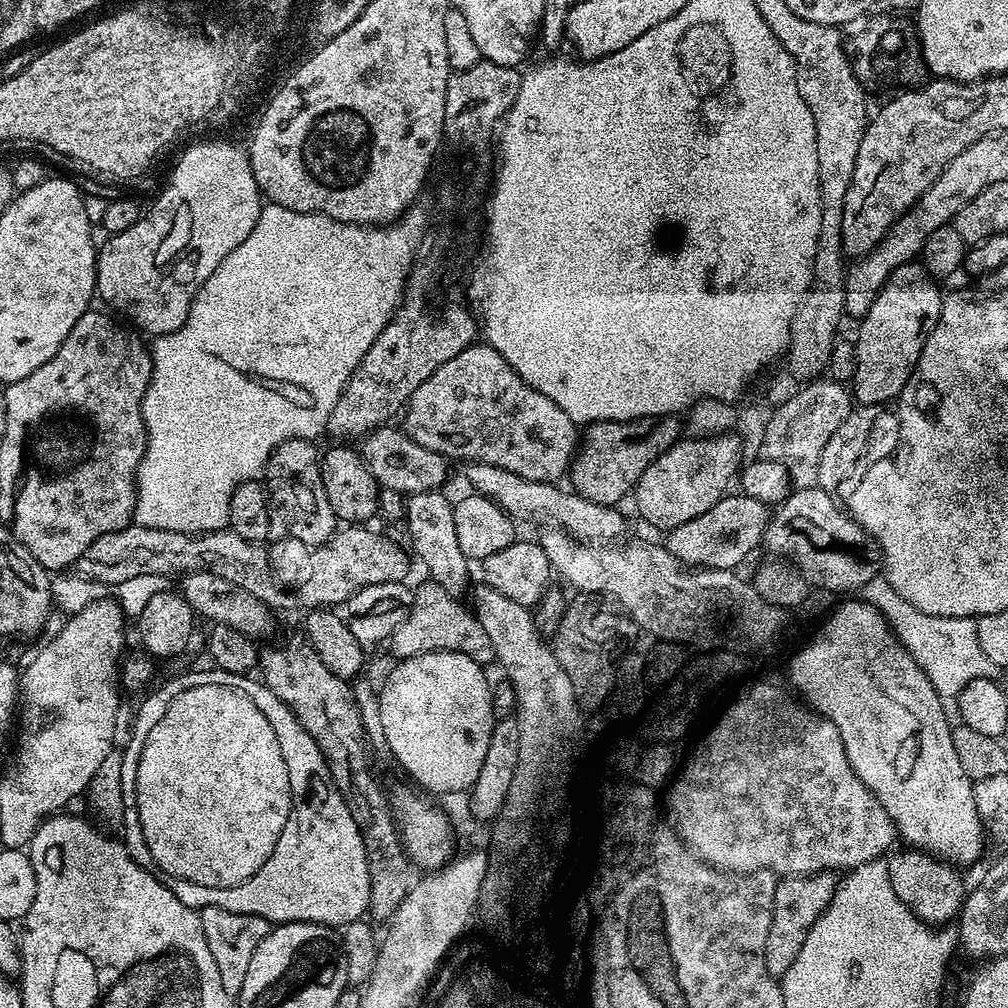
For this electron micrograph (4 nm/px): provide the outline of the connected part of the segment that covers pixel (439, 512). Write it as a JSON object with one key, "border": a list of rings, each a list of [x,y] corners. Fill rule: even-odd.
{"border":[[[437,490],[435,492],[415,492],[412,496],[407,497],[406,503],[405,503],[405,514],[403,518],[403,523],[405,525],[408,524],[408,540],[410,543],[412,543],[411,551],[414,553],[416,551],[416,556],[418,559],[421,560],[422,563],[424,563],[424,568],[426,571],[428,571],[427,575],[430,577],[431,580],[434,582],[438,582],[438,586],[442,586],[445,588],[448,592],[453,594],[460,594],[460,591],[467,589],[470,584],[470,579],[468,580],[468,567],[470,567],[470,561],[467,556],[464,556],[462,554],[462,548],[458,546],[458,536],[454,534],[454,518],[452,517],[452,510],[454,507],[453,501],[450,499],[447,500],[446,497],[444,497],[445,493],[443,491]]]}

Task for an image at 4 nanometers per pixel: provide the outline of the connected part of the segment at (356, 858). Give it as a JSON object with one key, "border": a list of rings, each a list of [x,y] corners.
{"border":[[[207,666],[198,676],[199,683],[210,686],[230,686],[250,698],[262,714],[266,714],[266,722],[274,726],[274,734],[278,738],[278,750],[282,750],[282,762],[286,762],[286,774],[290,778],[290,794],[292,805],[286,818],[286,826],[282,826],[282,834],[278,834],[278,846],[274,846],[274,854],[266,858],[262,870],[258,870],[246,882],[229,888],[211,888],[198,886],[194,882],[169,879],[169,890],[185,906],[194,909],[221,908],[234,914],[254,914],[258,918],[266,918],[273,925],[277,924],[323,924],[339,926],[346,922],[361,919],[368,909],[369,874],[366,862],[366,850],[362,846],[361,834],[356,823],[349,816],[349,810],[341,798],[340,791],[335,788],[330,778],[330,770],[326,766],[326,758],[318,750],[318,744],[306,730],[292,711],[259,679],[239,672],[227,672],[215,666]]]}

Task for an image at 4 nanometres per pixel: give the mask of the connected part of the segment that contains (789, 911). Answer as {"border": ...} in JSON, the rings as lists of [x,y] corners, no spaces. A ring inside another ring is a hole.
{"border":[[[819,872],[816,876],[796,876],[784,878],[774,890],[774,910],[770,918],[770,935],[766,938],[766,966],[770,974],[782,978],[794,958],[802,951],[802,945],[818,922],[818,918],[828,909],[838,887],[838,880],[831,872]]]}

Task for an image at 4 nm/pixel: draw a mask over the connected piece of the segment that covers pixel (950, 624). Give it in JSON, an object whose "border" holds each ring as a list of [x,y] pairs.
{"border":[[[878,574],[870,578],[870,582],[866,582],[862,590],[862,600],[879,612],[881,618],[891,626],[896,641],[907,650],[910,658],[922,670],[922,674],[926,674],[926,678],[930,680],[932,689],[942,698],[955,698],[970,682],[978,679],[990,680],[997,675],[996,664],[986,658],[982,646],[978,643],[978,630],[973,617],[942,618],[922,614],[922,610],[910,606],[910,602],[906,602],[906,598],[902,598],[890,586],[883,574]]]}

